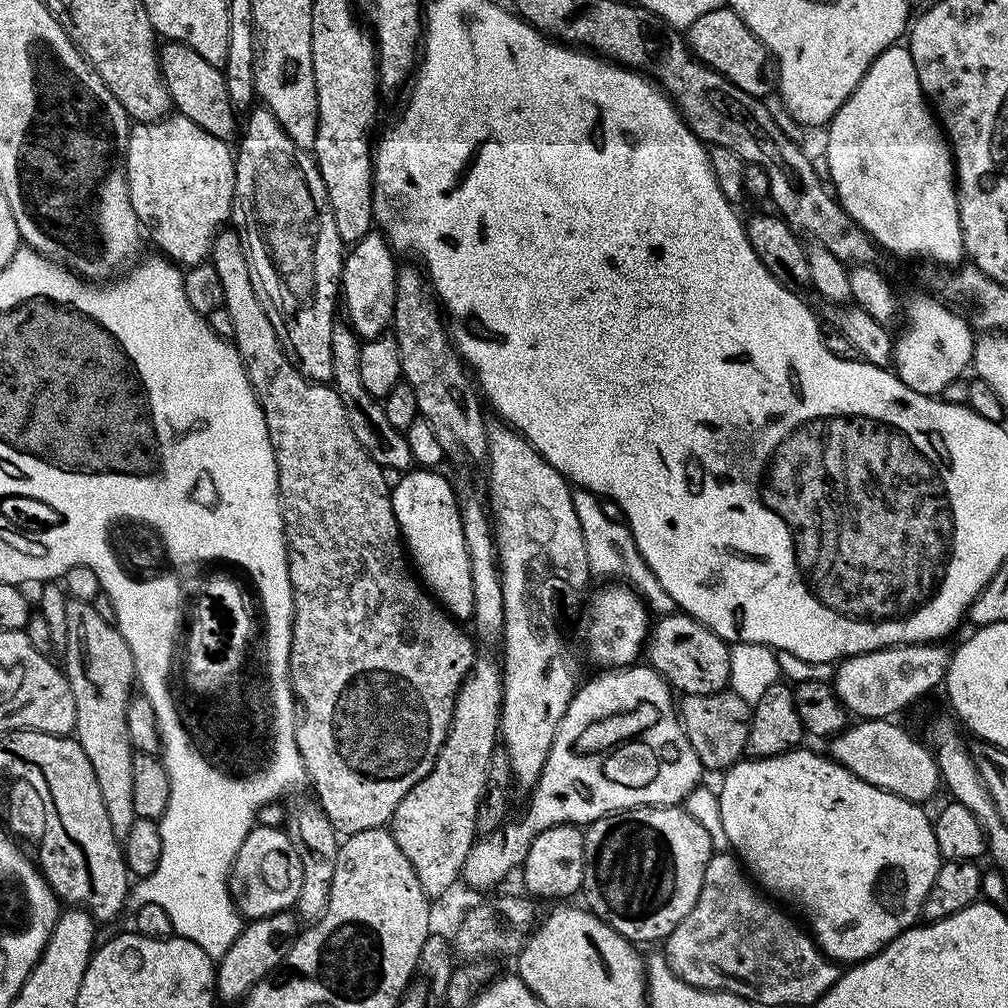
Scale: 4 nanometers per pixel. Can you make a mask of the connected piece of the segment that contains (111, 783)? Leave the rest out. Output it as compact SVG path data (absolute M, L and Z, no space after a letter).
M69 599L66 630L68 645L62 653L62 660L74 694L74 738L82 746L86 758L90 758L90 766L94 766L94 778L98 778L98 790L102 790L102 803L110 817L110 830L114 830L117 838L123 838L130 834L130 826L134 826L138 818L134 810L134 749L130 734L126 734L126 710L137 683L136 663L119 628L105 622L92 603Z

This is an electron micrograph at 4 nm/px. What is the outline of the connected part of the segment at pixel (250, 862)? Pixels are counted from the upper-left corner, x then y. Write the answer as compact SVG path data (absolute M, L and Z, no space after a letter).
M253 827L242 842L228 881L232 903L241 917L248 920L289 911L302 890L302 862L298 862L298 850L294 850L287 831L283 827L260 827Z

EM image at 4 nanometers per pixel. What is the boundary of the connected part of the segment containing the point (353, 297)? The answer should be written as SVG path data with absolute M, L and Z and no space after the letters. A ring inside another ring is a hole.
M371 230L364 235L345 255L341 276L342 306L346 308L344 314L352 331L366 342L379 339L392 321L398 274L398 263L393 255L395 253L387 237L378 230Z

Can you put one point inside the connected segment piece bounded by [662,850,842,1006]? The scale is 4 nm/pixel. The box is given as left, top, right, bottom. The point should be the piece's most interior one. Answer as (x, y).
(733, 941)

